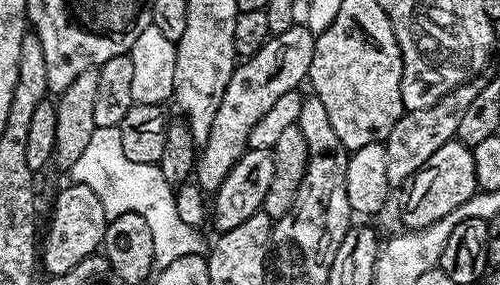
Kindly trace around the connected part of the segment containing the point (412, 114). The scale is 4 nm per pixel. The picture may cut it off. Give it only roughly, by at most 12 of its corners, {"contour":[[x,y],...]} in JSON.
{"contour":[[462,82],[406,111],[385,143],[391,187],[455,138],[483,82]]}

